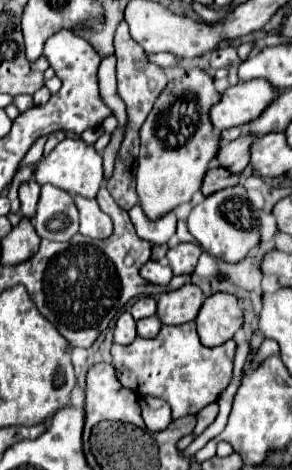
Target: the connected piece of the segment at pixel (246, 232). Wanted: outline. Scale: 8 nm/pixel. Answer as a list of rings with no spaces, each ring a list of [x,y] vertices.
[[[244,186],[224,188],[216,194],[210,194],[204,202],[192,208],[188,216],[188,230],[196,238],[196,242],[214,258],[222,262],[242,262],[250,250],[254,250],[260,242],[260,220],[252,210],[252,204],[244,196]]]

